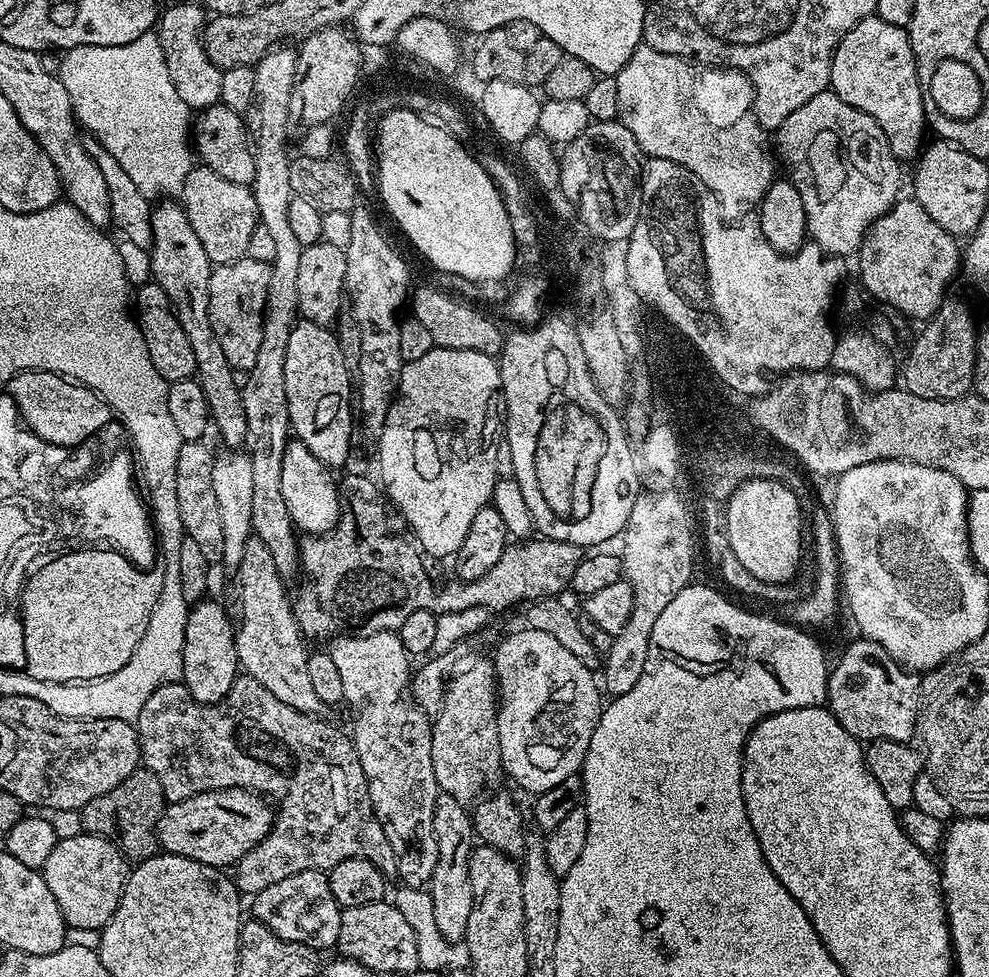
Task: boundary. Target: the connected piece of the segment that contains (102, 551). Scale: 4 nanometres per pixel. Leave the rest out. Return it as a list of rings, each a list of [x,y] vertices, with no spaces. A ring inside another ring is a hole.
[[[104,546],[83,547],[78,549],[77,552],[64,552],[61,556],[53,555],[51,557],[53,560],[49,564],[41,563],[29,575],[28,579],[24,581],[24,590],[20,594],[18,613],[20,612],[20,628],[24,631],[22,641],[25,648],[26,670],[31,676],[38,678],[42,682],[93,680],[94,678],[102,678],[103,676],[114,674],[114,670],[122,670],[122,666],[126,666],[126,662],[130,662],[130,654],[134,654],[138,642],[142,642],[142,634],[146,634],[146,626],[150,622],[150,614],[158,602],[158,594],[162,594],[162,582],[164,581],[163,567],[153,566],[147,570],[135,568],[120,552],[109,550]]]

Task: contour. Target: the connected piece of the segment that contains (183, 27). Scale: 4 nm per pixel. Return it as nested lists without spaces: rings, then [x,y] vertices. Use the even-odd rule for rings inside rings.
[[[172,4],[158,16],[158,39],[166,58],[166,70],[170,70],[170,82],[174,82],[178,98],[186,102],[189,110],[203,110],[218,104],[222,94],[222,69],[210,62],[202,39],[206,12],[196,4]]]

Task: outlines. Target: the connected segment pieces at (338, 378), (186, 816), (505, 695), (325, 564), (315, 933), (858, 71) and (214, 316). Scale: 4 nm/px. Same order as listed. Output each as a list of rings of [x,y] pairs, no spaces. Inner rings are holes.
[[[301,319],[290,330],[290,342],[286,342],[286,402],[290,410],[290,432],[295,439],[301,440],[318,458],[318,462],[339,470],[352,452],[352,416],[354,420],[354,380],[342,358],[338,338],[331,327],[323,328],[314,322]]]
[[[243,786],[219,788],[213,792],[199,792],[185,800],[171,801],[156,823],[156,842],[165,853],[185,856],[194,862],[202,862],[221,870],[228,870],[247,852],[254,850],[254,846],[262,842],[262,838],[266,838],[266,834],[272,829],[273,819],[273,805],[263,795],[253,792],[251,788]]]
[[[520,626],[497,646],[494,663],[498,685],[496,725],[503,771],[513,776],[516,786],[535,794],[577,775],[584,767],[584,755],[602,711],[602,688],[597,677],[596,680],[592,677],[595,676],[593,669],[582,666],[582,662],[578,662],[578,658],[574,658],[574,654],[550,634],[542,634],[542,630],[527,626]]]
[[[348,476],[339,481],[340,517],[329,532],[320,535],[305,535],[299,541],[300,562],[302,572],[308,575],[308,585],[301,590],[293,601],[293,612],[299,622],[301,633],[308,638],[322,636],[326,632],[326,624],[334,628],[345,624],[345,629],[356,634],[369,632],[396,632],[414,614],[414,610],[430,609],[437,616],[442,614],[459,614],[468,609],[485,608],[489,612],[506,610],[510,605],[523,602],[535,602],[561,595],[571,587],[574,571],[585,549],[574,543],[547,538],[532,538],[514,542],[507,546],[494,564],[482,578],[462,581],[452,578],[448,584],[437,586],[422,568],[421,549],[414,543],[410,529],[403,516],[392,507],[381,485],[368,476]]]
[[[311,868],[290,874],[290,878],[282,878],[282,882],[274,882],[266,886],[266,890],[255,893],[251,900],[251,915],[262,921],[275,936],[282,938],[285,945],[336,948],[338,930],[342,930],[342,909],[334,894],[330,894],[327,871]]]
[[[875,14],[858,22],[832,53],[830,88],[842,102],[870,114],[882,126],[882,134],[886,134],[886,142],[890,142],[897,160],[915,161],[919,157],[926,144],[926,117],[920,79],[916,77],[916,59],[905,29],[890,26],[890,22],[882,22]]]
[[[245,256],[243,260],[215,265],[210,274],[210,326],[214,326],[214,334],[226,354],[226,362],[230,362],[230,366],[240,374],[247,374],[258,359],[258,346],[262,343],[264,307],[270,290],[271,269],[271,264]]]

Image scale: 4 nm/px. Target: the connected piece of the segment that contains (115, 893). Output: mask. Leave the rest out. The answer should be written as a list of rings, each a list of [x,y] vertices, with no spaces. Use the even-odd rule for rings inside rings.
[[[81,834],[56,841],[42,875],[68,928],[103,929],[118,906],[129,871],[129,861],[109,837]]]

